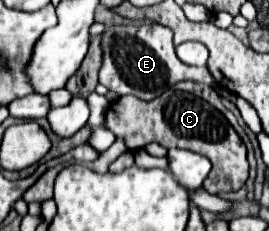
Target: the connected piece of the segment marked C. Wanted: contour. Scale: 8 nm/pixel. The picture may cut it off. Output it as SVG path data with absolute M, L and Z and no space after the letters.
M169 88L151 102L145 102L137 96L121 96L119 100L111 102L107 110L107 128L115 134L115 138L123 138L129 150L139 150L149 142L157 142L165 148L185 148L207 156L213 168L205 178L203 188L209 194L239 190L249 176L247 148L233 126L217 108L189 92Z

